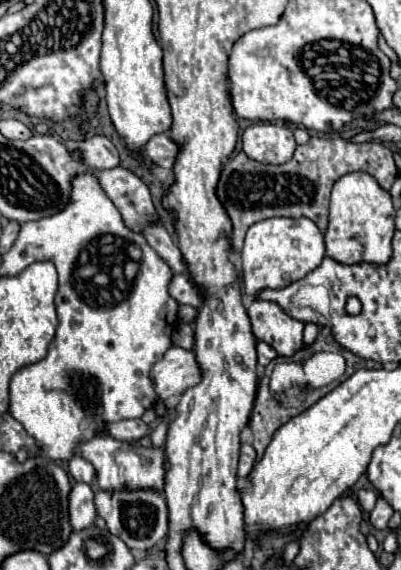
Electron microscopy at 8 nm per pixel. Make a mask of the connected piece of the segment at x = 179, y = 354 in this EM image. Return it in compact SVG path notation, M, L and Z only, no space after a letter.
M171 346L165 356L151 368L151 382L161 400L183 394L187 388L199 384L201 370L195 362L195 354L179 346Z

